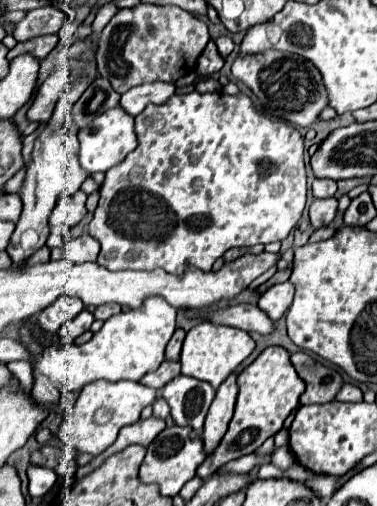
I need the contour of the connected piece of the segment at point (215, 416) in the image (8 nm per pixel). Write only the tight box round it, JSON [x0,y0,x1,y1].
[204,373,238,455]

